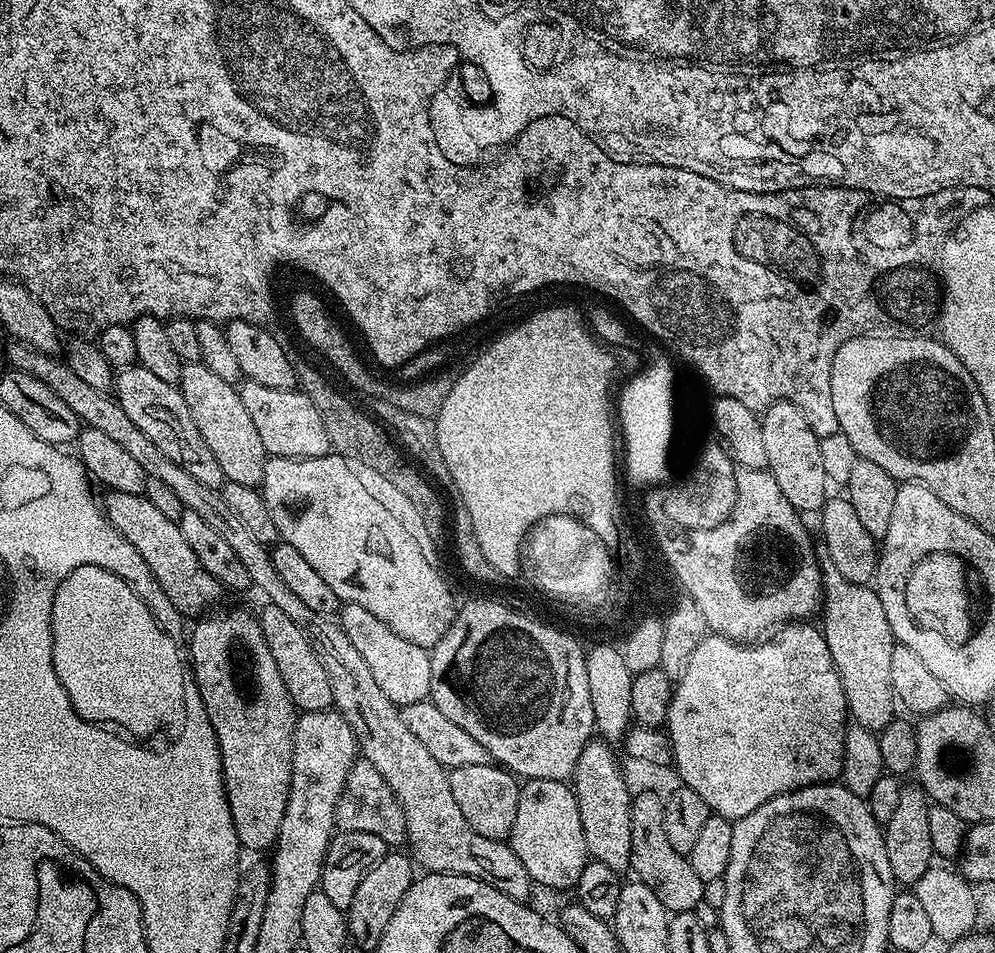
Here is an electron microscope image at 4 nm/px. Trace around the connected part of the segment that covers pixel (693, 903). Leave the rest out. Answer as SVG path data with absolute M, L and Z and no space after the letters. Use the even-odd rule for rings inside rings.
M636 792L630 810L630 850L632 851L631 871L636 871L635 879L650 886L658 894L658 902L669 913L691 912L704 899L705 884L694 874L694 866L686 856L678 854L666 838L666 818L661 793Z

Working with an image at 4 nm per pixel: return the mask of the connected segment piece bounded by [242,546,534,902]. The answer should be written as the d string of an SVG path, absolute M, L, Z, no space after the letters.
M245 547L242 555L252 588L261 588L268 595L267 603L278 606L287 617L292 617L293 621L301 624L302 632L308 636L322 669L326 670L330 680L333 695L331 707L340 712L342 718L346 718L346 726L354 730L359 755L382 774L401 804L402 814L405 815L406 844L407 847L412 847L410 855L413 861L419 867L421 864L425 873L453 872L456 876L469 876L494 886L494 890L502 890L502 894L510 898L527 901L527 896L534 891L534 885L530 874L526 874L526 866L522 866L518 854L514 854L511 843L482 838L482 834L478 834L478 830L466 822L462 810L458 810L458 802L454 802L445 767L410 732L403 721L401 709L390 702L386 694L382 694L362 654L358 654L357 648L350 643L350 638L346 638L339 623L322 614L314 614L310 606L296 597L290 586L278 578L272 553L267 547L251 547Z

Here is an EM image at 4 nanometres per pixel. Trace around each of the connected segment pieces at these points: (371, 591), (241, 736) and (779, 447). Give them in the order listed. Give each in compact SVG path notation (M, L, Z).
M339 454L305 460L269 456L262 491L266 510L270 512L270 518L274 518L276 535L283 543L294 546L294 550L298 550L298 554L302 554L302 558L306 558L306 562L318 570L326 586L330 586L330 590L334 590L344 604L370 610L374 618L386 622L386 626L390 626L394 634L406 638L406 642L431 649L440 641L442 634L450 630L458 611L457 601L452 601L452 592L443 574L428 561L419 542L370 489L364 488L355 470Z
M232 608L221 616L212 615L216 614L201 615L193 623L197 624L192 628L192 637L186 640L188 659L192 661L196 689L201 694L202 705L206 708L219 744L224 791L241 847L247 851L271 849L281 828L289 786L292 784L293 732L298 709L291 702L282 674L266 644L257 613Z
M775 400L763 409L760 425L762 439L766 441L767 471L778 482L778 490L786 494L786 502L790 502L790 506L794 506L801 514L819 513L829 495L830 481L822 468L821 437L810 430L806 414L802 414L802 410L788 400Z

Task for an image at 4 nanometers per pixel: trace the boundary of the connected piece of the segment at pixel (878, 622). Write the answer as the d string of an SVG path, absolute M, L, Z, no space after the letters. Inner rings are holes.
M827 558L819 561L818 571L822 585L822 613L824 612L822 631L826 646L830 646L830 658L834 658L834 670L838 670L838 678L842 678L842 690L846 694L849 717L858 726L879 734L883 728L890 726L898 712L898 701L890 686L890 653L894 651L897 642L890 630L890 622L886 622L882 598L878 598L875 587L855 584L850 582L850 578L842 578L842 574L838 574L838 566L834 566L834 562Z

